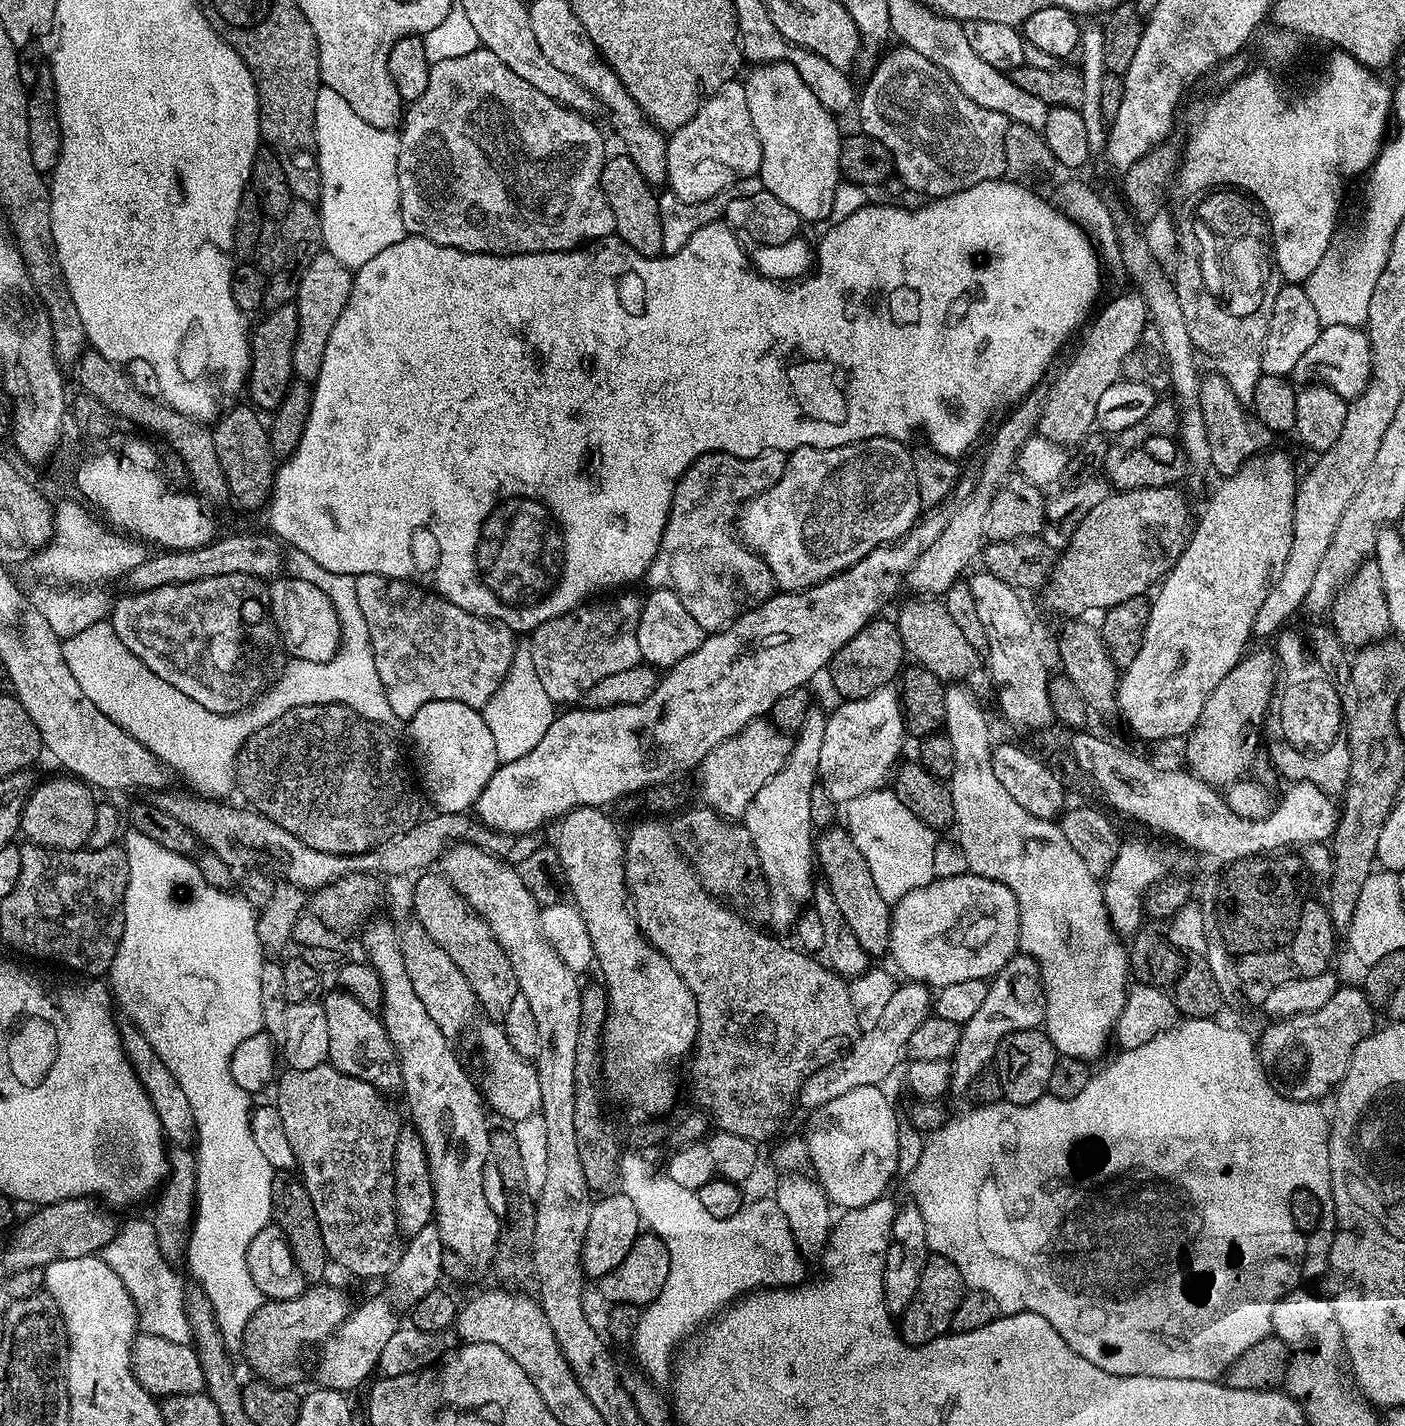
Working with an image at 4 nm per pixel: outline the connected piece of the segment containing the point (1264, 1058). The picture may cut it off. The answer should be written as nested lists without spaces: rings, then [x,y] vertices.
[[[1337,987],[1334,998],[1326,1002],[1313,1012],[1298,1014],[1297,1016],[1285,1016],[1277,1019],[1264,1033],[1258,1036],[1258,1055],[1260,1065],[1268,1073],[1268,1078],[1276,1087],[1276,1091],[1286,1097],[1287,1100],[1311,1100],[1313,1102],[1323,1101],[1323,1096],[1333,1091],[1339,1085],[1340,1080],[1346,1074],[1350,1066],[1350,1058],[1358,1046],[1374,1030],[1372,1024],[1372,1012],[1374,1006],[1366,998],[1363,987],[1344,988]]]

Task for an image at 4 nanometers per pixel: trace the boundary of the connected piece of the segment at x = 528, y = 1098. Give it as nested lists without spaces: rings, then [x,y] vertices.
[[[484,1022],[480,1028],[480,1052],[484,1055],[484,1084],[482,1096],[487,1107],[492,1108],[509,1122],[525,1120],[540,1111],[540,1091],[535,1063],[522,1057],[506,1038],[503,1027],[496,1022]]]

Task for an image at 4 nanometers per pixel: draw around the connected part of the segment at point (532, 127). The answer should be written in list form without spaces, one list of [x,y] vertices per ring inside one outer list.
[[[481,46],[470,54],[458,58],[446,58],[431,65],[430,82],[417,100],[407,105],[402,116],[402,127],[399,129],[400,153],[398,154],[398,194],[400,195],[400,217],[405,233],[410,236],[421,236],[438,246],[450,246],[463,252],[485,252],[491,256],[517,256],[531,252],[570,252],[573,248],[587,245],[611,237],[616,231],[614,210],[606,202],[603,190],[600,189],[600,175],[606,159],[604,140],[600,132],[591,124],[587,115],[570,110],[554,98],[546,98],[542,90],[530,86],[530,82],[518,78],[510,66],[498,62],[497,56]]]

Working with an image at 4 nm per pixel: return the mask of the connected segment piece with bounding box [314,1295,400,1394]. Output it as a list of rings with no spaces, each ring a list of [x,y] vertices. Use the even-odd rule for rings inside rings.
[[[387,1295],[372,1296],[357,1309],[355,1307],[335,1334],[324,1342],[324,1354],[314,1372],[315,1383],[321,1388],[338,1390],[345,1394],[358,1387],[372,1370],[374,1372],[377,1369],[385,1343],[400,1327],[400,1321],[397,1320],[394,1311],[395,1307]]]

